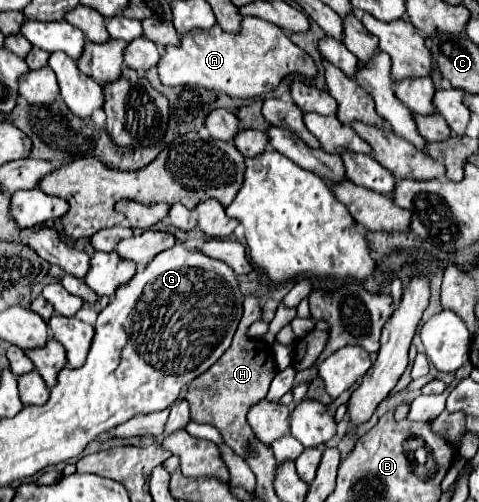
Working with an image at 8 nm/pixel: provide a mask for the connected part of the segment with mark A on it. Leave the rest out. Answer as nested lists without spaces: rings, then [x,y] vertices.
[[[244,16],[238,34],[228,34],[218,24],[210,30],[190,30],[182,36],[178,48],[166,46],[158,62],[158,72],[166,86],[202,86],[206,90],[230,94],[230,98],[268,94],[276,90],[288,74],[302,74],[308,80],[318,74],[314,60],[300,50],[282,28],[256,16]]]

